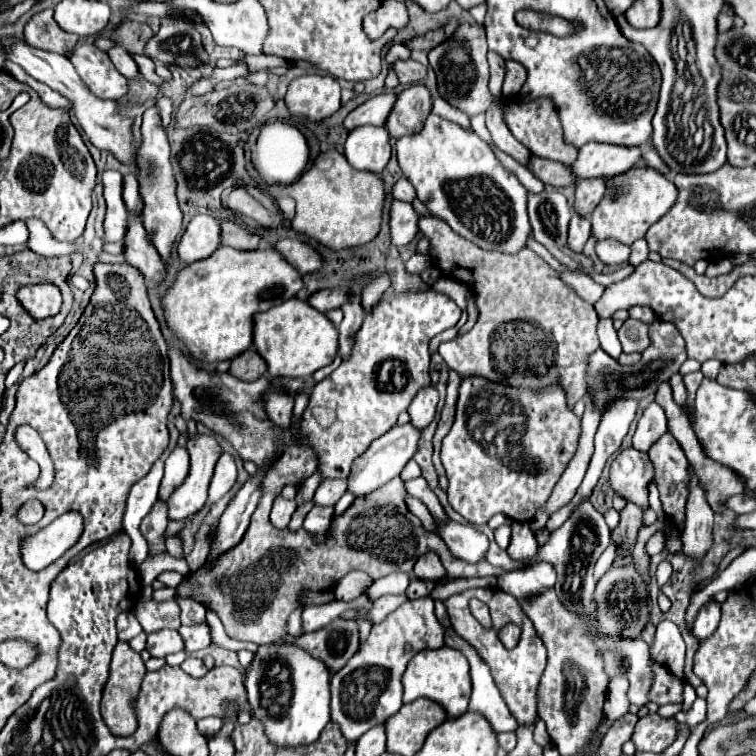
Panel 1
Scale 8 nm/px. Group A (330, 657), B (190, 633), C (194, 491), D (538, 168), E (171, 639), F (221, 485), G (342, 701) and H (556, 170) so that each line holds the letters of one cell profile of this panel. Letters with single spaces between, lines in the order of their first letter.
A
B
C
D H
E
F
G

